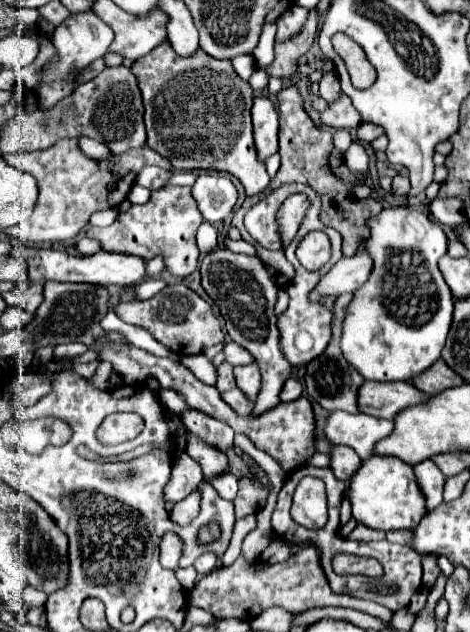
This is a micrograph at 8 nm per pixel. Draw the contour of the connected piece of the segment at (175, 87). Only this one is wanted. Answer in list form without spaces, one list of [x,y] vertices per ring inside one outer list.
[[[163,41],[147,57],[135,61],[131,73],[135,75],[143,97],[147,145],[161,157],[169,159],[173,169],[177,171],[215,169],[231,173],[243,183],[247,197],[261,193],[269,185],[265,165],[259,165],[259,159],[255,157],[251,113],[249,113],[253,105],[253,91],[249,83],[235,73],[231,61],[217,61],[211,55],[207,55],[201,47],[195,51],[195,55],[179,57],[175,49],[171,49],[171,43]]]

